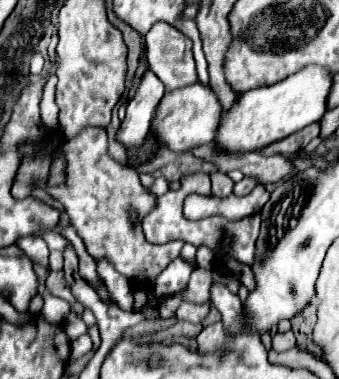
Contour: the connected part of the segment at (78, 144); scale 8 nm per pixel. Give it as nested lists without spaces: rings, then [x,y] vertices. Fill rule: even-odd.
[[[88,126],[80,130],[76,138],[62,142],[58,154],[62,154],[66,160],[66,182],[60,186],[50,186],[48,180],[36,180],[34,188],[44,188],[54,200],[62,202],[70,224],[84,240],[84,246],[90,256],[94,256],[96,260],[108,258],[114,268],[130,280],[136,280],[140,276],[140,288],[148,292],[150,282],[168,266],[168,262],[178,256],[184,244],[176,240],[164,246],[154,246],[146,242],[142,226],[134,226],[130,222],[130,208],[134,208],[140,218],[144,218],[156,204],[156,198],[146,188],[142,188],[136,170],[122,166],[108,156],[108,140],[104,128]]]

